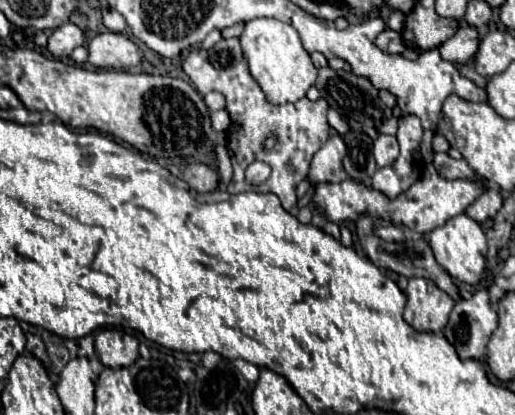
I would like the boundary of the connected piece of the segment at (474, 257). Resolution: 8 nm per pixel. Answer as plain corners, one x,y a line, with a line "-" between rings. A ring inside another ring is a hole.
465,213
451,217
445,225
437,227
431,231
429,235
429,245
433,249
433,255
437,259
437,263
457,281
475,285
483,271
485,271
485,253
487,253
487,239
485,233
481,229
481,225
477,221
473,221
471,217
467,217

